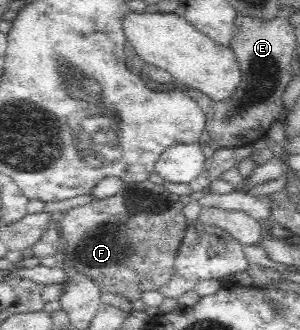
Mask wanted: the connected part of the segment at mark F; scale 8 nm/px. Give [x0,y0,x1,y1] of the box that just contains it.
[60,180,189,302]

